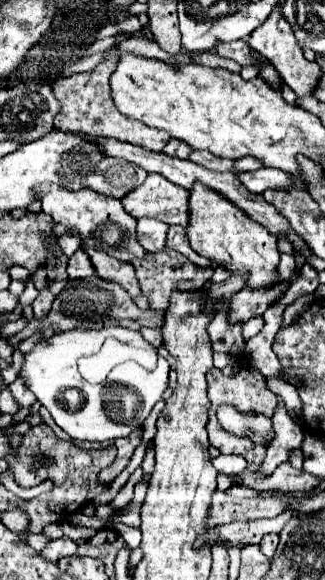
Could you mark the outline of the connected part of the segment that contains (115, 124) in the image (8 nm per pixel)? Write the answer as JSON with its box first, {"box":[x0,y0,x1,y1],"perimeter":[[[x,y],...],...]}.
{"box":[52,51,170,151],"perimeter":[[[110,51],[104,61],[88,71],[88,73],[74,73],[70,77],[62,77],[56,79],[52,83],[54,95],[60,101],[60,113],[58,117],[54,117],[54,125],[62,131],[82,131],[86,135],[100,135],[100,137],[114,137],[118,141],[126,141],[138,147],[146,147],[150,151],[162,151],[170,139],[170,135],[162,133],[162,131],[154,131],[152,127],[146,127],[144,123],[138,123],[136,119],[126,119],[126,115],[122,115],[110,95],[110,75],[116,67],[118,55],[116,51]]]}

